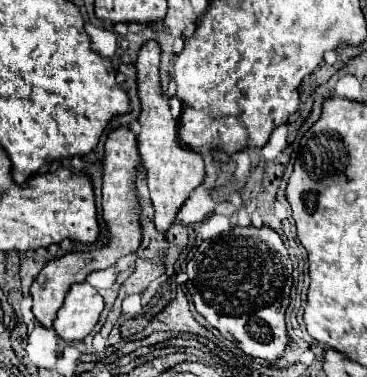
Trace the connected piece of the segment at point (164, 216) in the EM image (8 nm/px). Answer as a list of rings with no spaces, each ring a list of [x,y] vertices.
[[[148,41],[140,49],[140,57],[138,57],[138,63],[136,63],[138,95],[140,95],[140,101],[142,101],[142,113],[138,117],[138,123],[142,127],[138,151],[140,151],[140,157],[144,161],[144,167],[146,167],[146,183],[148,183],[150,199],[152,199],[154,211],[156,211],[154,223],[156,223],[156,229],[160,229],[164,233],[170,227],[170,223],[176,217],[182,203],[202,183],[204,161],[202,161],[200,153],[180,145],[178,123],[172,119],[168,101],[164,99],[164,93],[162,93],[162,87],[160,87],[158,65],[160,65],[160,47],[158,47],[156,41]]]

